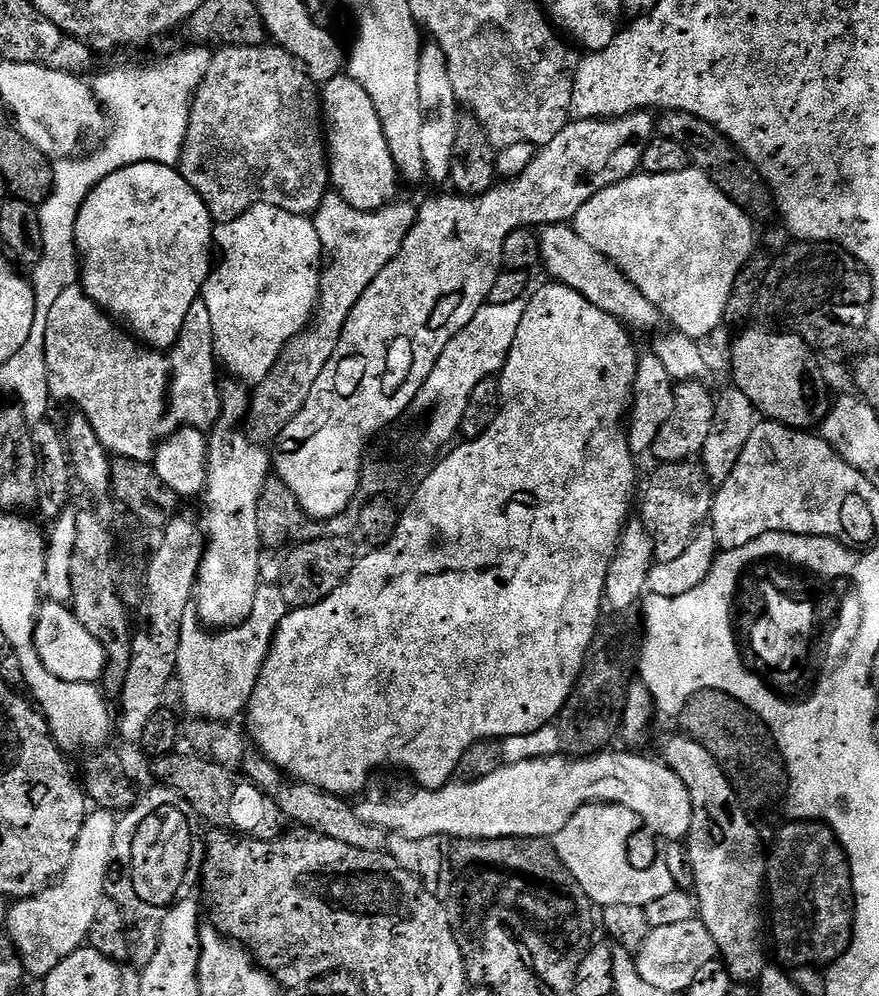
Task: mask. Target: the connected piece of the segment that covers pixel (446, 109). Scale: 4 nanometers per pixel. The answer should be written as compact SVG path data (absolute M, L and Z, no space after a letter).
M435 42L425 43L420 50L418 102L422 112L422 130L418 130L418 135L422 146L422 162L427 179L429 181L431 179L447 181L452 175L458 101L454 94L454 88L450 86L446 54Z

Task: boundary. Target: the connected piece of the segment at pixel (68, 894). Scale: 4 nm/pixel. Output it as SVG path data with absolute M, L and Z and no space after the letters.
M108 808L91 811L83 822L78 842L75 843L74 854L71 855L70 862L67 864L67 870L59 877L59 880L33 896L17 899L9 907L8 919L5 922L6 931L20 955L25 971L31 977L33 975L37 980L44 979L67 956L85 945L98 907L106 898L104 888L108 870L113 858L116 858L114 842L117 819L117 815Z

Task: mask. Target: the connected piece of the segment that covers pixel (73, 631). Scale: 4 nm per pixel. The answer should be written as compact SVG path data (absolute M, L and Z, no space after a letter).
M41 603L40 613L36 616L36 649L46 670L66 682L96 684L104 675L104 667L108 665L98 638L94 638L94 634L90 634L90 630L78 622L67 603Z

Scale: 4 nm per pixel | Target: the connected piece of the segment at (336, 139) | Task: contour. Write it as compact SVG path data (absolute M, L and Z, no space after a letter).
M341 74L322 85L322 120L326 125L328 174L330 184L340 196L363 212L373 212L393 203L396 196L398 173L390 154L378 110L370 102L370 94L354 82L354 78Z

